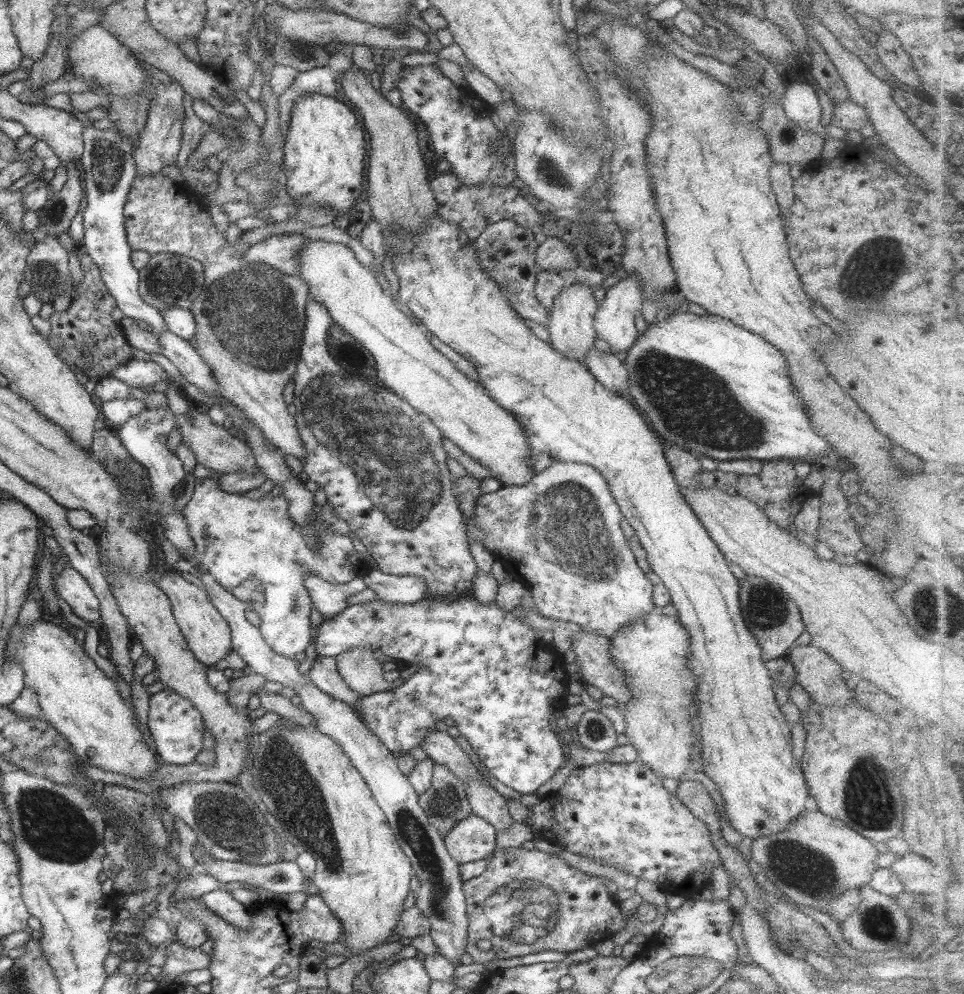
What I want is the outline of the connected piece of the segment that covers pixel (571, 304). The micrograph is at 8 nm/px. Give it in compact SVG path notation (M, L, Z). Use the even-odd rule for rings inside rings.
M566 284L564 290L554 298L547 328L549 331L547 342L569 359L582 362L586 351L598 345L596 332L594 332L594 320L599 304L594 299L594 290L595 288L584 286L584 284Z

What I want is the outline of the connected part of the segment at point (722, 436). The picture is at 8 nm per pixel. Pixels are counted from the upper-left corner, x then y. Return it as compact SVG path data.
M689 311L660 316L656 324L649 326L644 334L640 334L637 337L632 348L626 351L626 358L624 358L623 363L628 371L627 389L629 400L641 412L650 424L650 427L657 433L665 445L673 444L699 457L709 456L720 461L734 459L756 459L761 461L779 459L786 461L789 458L810 456L816 462L818 458L825 456L829 451L833 450L827 443L827 440L816 434L807 415L808 413L804 409L804 405L798 401L788 376L788 365L784 355L760 336L734 325L730 320L726 320L721 316L710 314L698 316Z

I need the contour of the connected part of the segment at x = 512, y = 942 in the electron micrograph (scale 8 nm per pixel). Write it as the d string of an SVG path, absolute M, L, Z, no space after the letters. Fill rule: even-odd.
M522 847L496 848L490 860L491 861L486 867L486 871L484 871L480 877L464 881L462 888L467 900L467 917L469 920L465 952L468 952L468 954L472 956L474 963L486 963L490 962L490 960L526 956L526 954L544 952L544 950L557 950L558 952L565 952L568 954L569 952L582 950L584 946L594 947L598 942L610 939L614 934L616 935L618 932L624 930L628 916L620 910L616 897L608 892L604 878L590 876L590 874L581 872L578 868L568 865L568 863L562 859L536 848L532 850L527 850Z

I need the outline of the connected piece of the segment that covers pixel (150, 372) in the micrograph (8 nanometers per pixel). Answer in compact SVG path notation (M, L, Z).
M132 359L126 364L121 364L112 370L110 376L126 382L134 389L140 390L142 386L148 386L155 382L166 380L167 373L162 366L150 360Z

